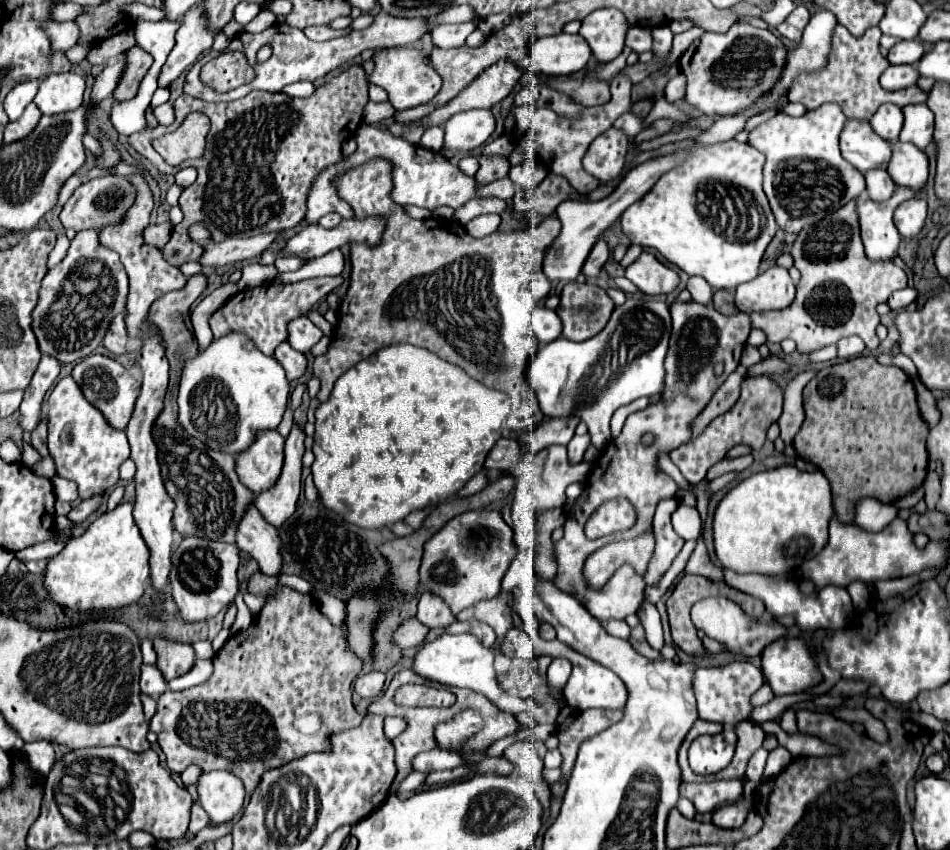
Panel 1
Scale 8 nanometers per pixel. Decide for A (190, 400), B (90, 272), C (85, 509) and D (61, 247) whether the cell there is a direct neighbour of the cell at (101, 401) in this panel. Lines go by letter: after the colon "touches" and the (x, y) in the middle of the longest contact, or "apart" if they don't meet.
A: apart
B: touches (84, 357)
C: apart
D: apart

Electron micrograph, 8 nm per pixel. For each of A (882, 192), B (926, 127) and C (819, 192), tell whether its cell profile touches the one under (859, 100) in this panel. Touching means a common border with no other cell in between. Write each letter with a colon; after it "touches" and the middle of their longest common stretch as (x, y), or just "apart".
A: apart
B: touches (913, 103)
C: touches (835, 103)

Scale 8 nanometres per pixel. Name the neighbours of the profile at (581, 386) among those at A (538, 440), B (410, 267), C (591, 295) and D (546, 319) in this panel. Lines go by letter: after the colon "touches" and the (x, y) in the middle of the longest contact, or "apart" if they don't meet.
A: touches (565, 416)
B: touches (530, 385)
C: touches (591, 336)
D: touches (550, 341)

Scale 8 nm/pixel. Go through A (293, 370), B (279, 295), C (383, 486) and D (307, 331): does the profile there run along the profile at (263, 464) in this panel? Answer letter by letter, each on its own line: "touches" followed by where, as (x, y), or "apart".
A: apart
B: apart
C: apart
D: apart

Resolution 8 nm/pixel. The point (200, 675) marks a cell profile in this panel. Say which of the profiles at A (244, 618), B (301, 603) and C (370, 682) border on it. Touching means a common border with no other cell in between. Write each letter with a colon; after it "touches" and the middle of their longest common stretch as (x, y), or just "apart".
A: apart
B: touches (197, 684)
C: apart

